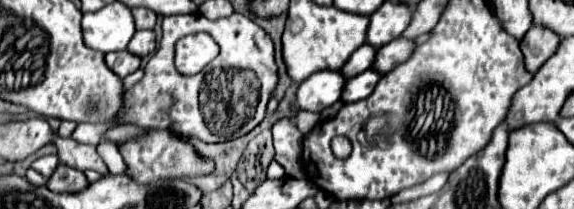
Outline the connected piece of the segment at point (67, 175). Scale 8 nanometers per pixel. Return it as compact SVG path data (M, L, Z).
M59 164L57 170L51 174L51 178L47 180L47 188L51 192L79 192L87 184L89 182L81 170L75 170L63 164Z

